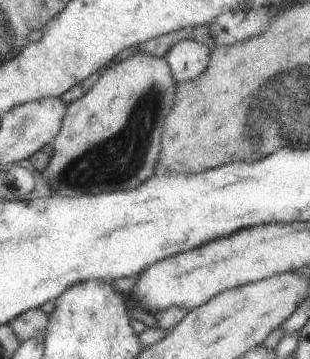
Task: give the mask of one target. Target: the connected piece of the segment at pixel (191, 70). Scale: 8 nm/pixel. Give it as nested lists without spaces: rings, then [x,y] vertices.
[[[179,40],[164,55],[176,82],[186,82],[201,75],[207,67],[210,49],[193,40]]]

